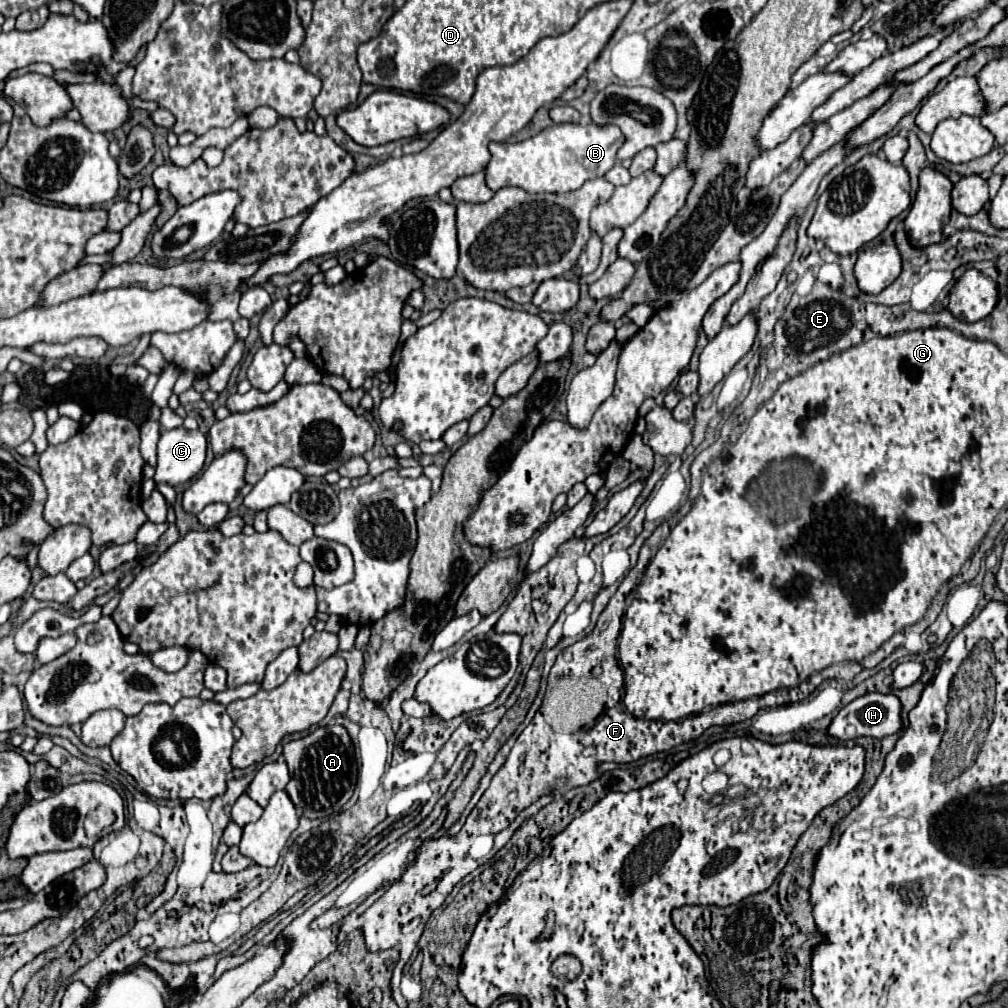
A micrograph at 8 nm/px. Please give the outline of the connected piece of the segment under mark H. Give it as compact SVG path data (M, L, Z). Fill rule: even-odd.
M866 693L858 699L854 699L852 703L844 705L838 715L832 719L832 723L828 725L828 735L836 737L840 741L850 741L850 739L858 739L858 737L874 737L874 739L882 739L886 735L896 733L902 727L900 721L900 701L896 695L888 693Z

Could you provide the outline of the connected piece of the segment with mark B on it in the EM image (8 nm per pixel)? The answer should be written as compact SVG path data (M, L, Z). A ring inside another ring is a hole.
M562 123L540 131L522 143L490 143L492 159L486 165L486 183L492 191L520 187L528 193L568 193L586 181L606 175L618 161L616 153L624 145L618 125Z

